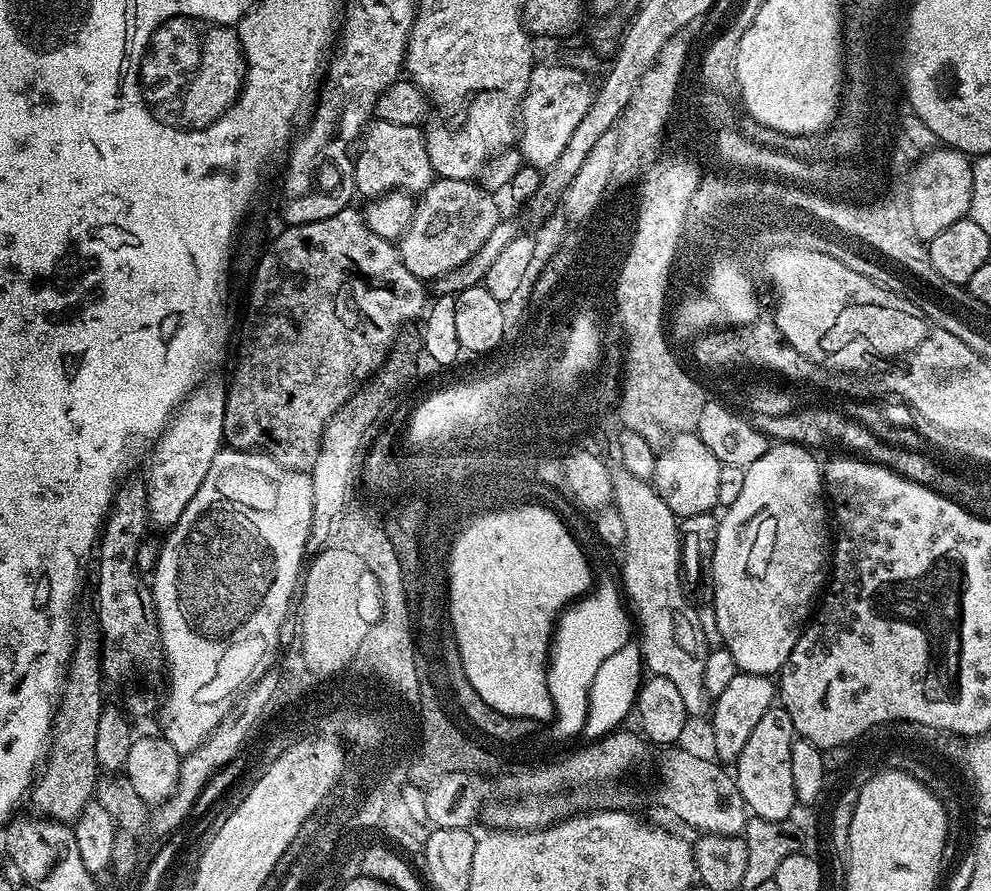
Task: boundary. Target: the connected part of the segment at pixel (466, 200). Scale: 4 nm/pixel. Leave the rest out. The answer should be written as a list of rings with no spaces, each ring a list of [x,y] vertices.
[[[454,178],[433,179],[432,185],[415,197],[410,226],[406,226],[398,241],[406,270],[420,280],[433,282],[466,263],[502,219],[496,200],[497,197],[479,183]]]

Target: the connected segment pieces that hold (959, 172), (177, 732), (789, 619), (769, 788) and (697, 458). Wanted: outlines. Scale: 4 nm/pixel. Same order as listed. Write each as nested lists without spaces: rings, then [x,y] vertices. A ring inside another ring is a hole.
[[[937,146],[925,153],[916,161],[910,173],[910,181],[906,195],[911,205],[912,216],[915,216],[917,238],[925,242],[934,239],[946,226],[954,226],[954,222],[965,219],[970,210],[970,194],[972,193],[973,161],[956,148]]]
[[[221,450],[210,466],[210,474],[206,474],[206,482],[202,482],[202,486],[198,486],[198,494],[194,494],[194,498],[190,498],[190,506],[186,506],[186,510],[182,510],[182,518],[178,518],[178,522],[173,528],[167,529],[165,536],[168,537],[160,544],[160,556],[156,560],[156,570],[150,576],[150,587],[152,601],[156,603],[156,621],[160,627],[160,638],[164,643],[166,672],[170,677],[170,684],[172,680],[172,689],[168,692],[168,701],[165,702],[164,713],[160,716],[161,722],[164,723],[162,735],[165,740],[170,742],[170,746],[174,746],[176,752],[187,754],[204,743],[214,727],[214,720],[204,716],[204,708],[212,708],[215,704],[230,699],[236,691],[239,693],[253,679],[251,676],[256,672],[256,664],[262,663],[267,658],[268,651],[279,640],[280,627],[283,626],[284,619],[288,616],[292,595],[294,597],[297,595],[298,585],[302,580],[302,569],[306,564],[306,549],[311,529],[311,475],[305,471],[294,472],[291,468],[284,468],[271,456],[259,450]]]
[[[773,443],[766,450],[766,454],[762,454],[762,458],[758,458],[758,462],[754,462],[749,468],[744,469],[746,478],[742,482],[742,491],[739,492],[738,499],[729,508],[723,509],[722,515],[719,517],[718,538],[714,542],[710,606],[714,610],[718,622],[720,644],[726,650],[730,650],[730,658],[734,658],[737,669],[742,672],[770,677],[775,677],[779,673],[780,669],[784,667],[786,658],[790,658],[800,633],[804,631],[813,615],[814,605],[826,584],[826,573],[830,568],[830,512],[826,507],[822,464],[821,461],[816,461],[811,454],[813,453],[803,444]]]
[[[773,706],[754,725],[742,754],[734,761],[736,785],[753,816],[762,819],[787,820],[798,808],[794,778],[790,771],[790,746],[794,739],[790,714],[782,706]]]
[[[678,432],[669,440],[672,441],[664,449],[662,447],[659,449],[656,465],[654,466],[654,474],[650,481],[652,487],[656,489],[657,494],[662,498],[662,502],[666,502],[666,506],[670,506],[670,510],[677,518],[712,512],[718,505],[720,460],[714,458],[714,454],[710,454],[710,450],[706,450],[706,446],[695,432]]]

